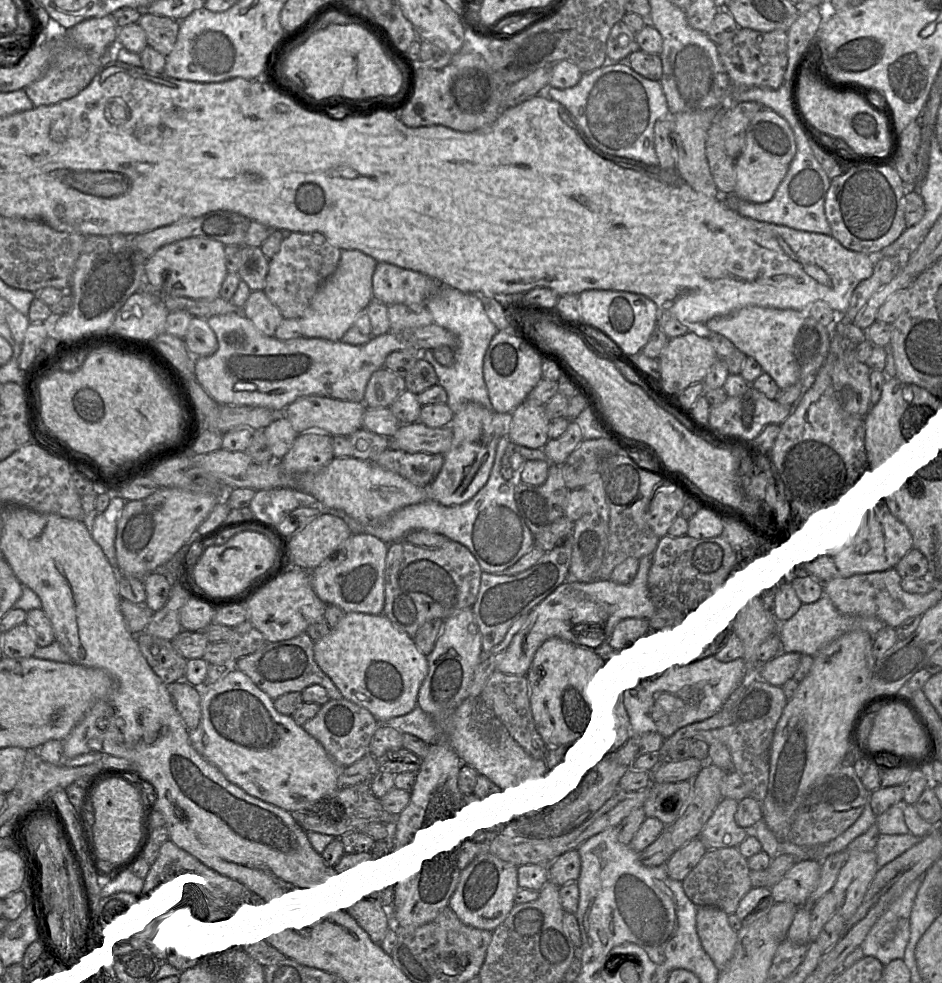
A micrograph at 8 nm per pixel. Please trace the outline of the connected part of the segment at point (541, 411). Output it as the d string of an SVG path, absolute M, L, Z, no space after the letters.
M521 403L511 415L509 441L531 449L542 449L549 440L550 423L544 405Z

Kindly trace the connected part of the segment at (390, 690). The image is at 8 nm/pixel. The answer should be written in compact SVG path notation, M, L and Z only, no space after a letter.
M345 613L327 635L314 643L314 658L320 669L339 689L342 697L367 709L379 724L420 708L422 691L429 672L428 656L417 648L412 637L397 629L383 613Z

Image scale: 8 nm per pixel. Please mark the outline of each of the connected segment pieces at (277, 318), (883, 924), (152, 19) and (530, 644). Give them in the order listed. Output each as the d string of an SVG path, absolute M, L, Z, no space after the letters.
M252 291L242 309L245 317L264 335L273 337L283 321L279 309L269 300L264 291Z
M917 878L903 891L871 927L860 947L864 956L877 958L884 966L895 959L904 959L905 949L910 940L910 916L912 907L921 886L921 878Z
M142 11L137 23L144 29L149 46L164 56L171 53L177 40L180 21Z
M653 554L639 559L635 578L625 585L615 583L611 579L589 583L567 579L528 614L523 628L513 637L505 653L499 657L497 671L526 677L537 649L546 640L554 637L587 650L598 658L609 657L613 648L613 634L621 621L648 621L653 617L654 605L648 588L648 574L652 563Z

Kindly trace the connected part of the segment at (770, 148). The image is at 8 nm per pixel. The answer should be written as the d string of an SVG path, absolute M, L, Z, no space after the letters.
M763 108L750 121L743 150L735 160L734 194L751 203L772 199L796 154L796 141L789 123L771 109Z

